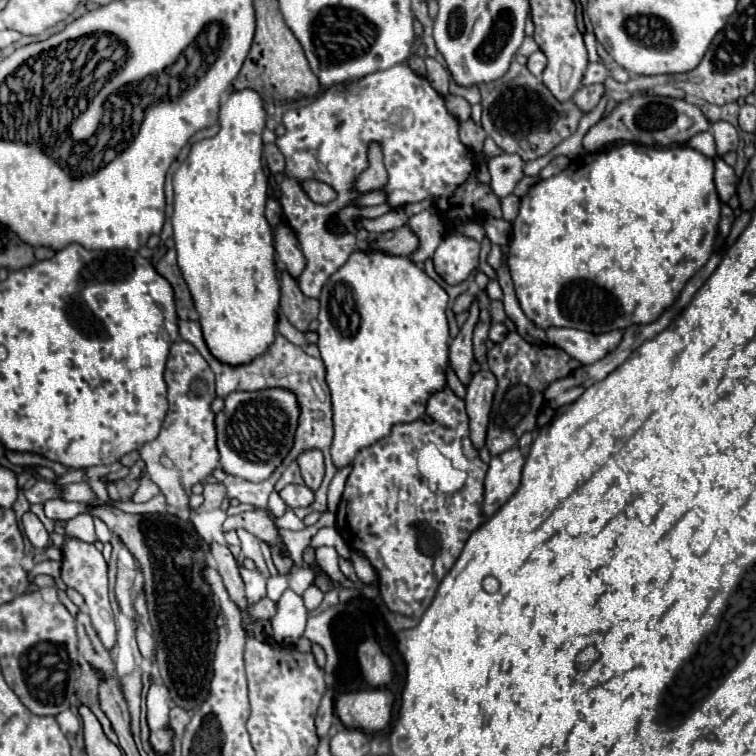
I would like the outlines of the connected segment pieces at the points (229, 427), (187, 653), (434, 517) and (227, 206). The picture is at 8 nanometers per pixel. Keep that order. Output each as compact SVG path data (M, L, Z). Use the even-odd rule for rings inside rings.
M282 388L228 394L228 398L224 400L224 408L216 414L222 470L230 476L250 482L266 480L292 448L298 416L300 408L296 396Z
M114 506L94 508L92 516L98 516L106 526L128 546L134 554L142 574L144 574L144 590L148 600L148 614L154 628L154 636L158 642L156 662L160 670L162 682L168 686L172 702L184 710L196 712L200 702L208 696L208 680L212 680L212 652L216 652L216 608L212 600L212 588L200 576L200 572L208 566L208 548L210 544L196 534L190 520L174 516L174 514L126 514Z
M444 388L430 396L424 418L410 424L394 426L390 436L360 450L354 462L350 464L346 488L336 512L336 528L342 534L344 542L350 546L350 550L364 554L366 560L372 564L372 568L378 574L380 594L392 612L412 616L418 620L424 614L424 610L430 606L440 580L454 566L456 558L464 548L464 542L486 520L482 514L486 470L488 464L480 460L478 450L472 446L468 436L468 416L466 416L464 400L460 400L450 388ZM428 442L448 442L448 448L460 448L460 458L462 458L460 464L464 464L468 478L458 492L434 494L430 492L428 482L420 476L416 468L416 456L418 450Z
M244 88L224 96L218 112L218 122L218 134L194 142L188 158L180 164L172 178L172 226L178 252L178 268L200 314L204 340L220 362L238 366L248 364L268 350L268 346L274 342L280 312L280 282L272 246L274 234L264 216L264 206L268 200L268 178L262 170L262 132L266 128L266 110L260 94L252 88Z

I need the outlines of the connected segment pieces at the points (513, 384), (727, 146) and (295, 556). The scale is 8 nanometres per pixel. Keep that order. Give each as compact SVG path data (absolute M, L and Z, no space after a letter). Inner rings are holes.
M508 332L502 342L494 344L486 360L488 368L498 378L498 390L494 394L492 418L486 436L486 448L492 456L496 456L514 448L524 432L534 432L538 428L536 418L544 406L544 390L554 380L568 376L572 368L580 368L580 362L568 356L562 348L550 344L530 344L518 332Z
M718 120L718 122L714 122L710 126L710 132L712 132L714 140L716 140L718 156L722 156L722 154L738 148L738 130L730 122Z
M322 518L318 524L308 526L308 528L302 530L302 532L292 532L292 530L278 528L278 532L280 532L280 536L282 536L282 540L284 540L286 548L288 548L288 554L290 554L290 558L292 558L292 562L294 562L296 568L302 568L302 566L304 566L302 554L304 554L304 550L310 546L312 536L314 536L314 534L318 532L318 528L324 526L324 524L326 524L326 522L324 522L324 518Z

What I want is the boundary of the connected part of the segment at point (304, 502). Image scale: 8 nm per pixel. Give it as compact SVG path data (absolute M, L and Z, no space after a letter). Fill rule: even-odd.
M288 484L278 494L286 502L286 506L290 506L290 508L308 506L314 500L312 490L308 486L304 486L304 484Z

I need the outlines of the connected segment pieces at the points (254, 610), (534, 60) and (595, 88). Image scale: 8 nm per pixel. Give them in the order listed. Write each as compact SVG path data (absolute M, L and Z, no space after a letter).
M264 598L264 600L260 600L256 606L252 606L248 612L250 612L250 616L254 616L254 618L266 618L266 620L270 620L270 618L274 618L274 614L276 614L276 604L274 604L270 598Z
M534 52L530 58L528 58L528 70L536 76L536 78L540 78L540 74L542 74L542 70L546 68L546 56L544 56L544 52Z
M602 84L582 86L582 88L574 94L572 102L574 102L582 112L590 112L590 110L596 106L596 102L600 100L602 94L604 94L604 86L602 86Z

